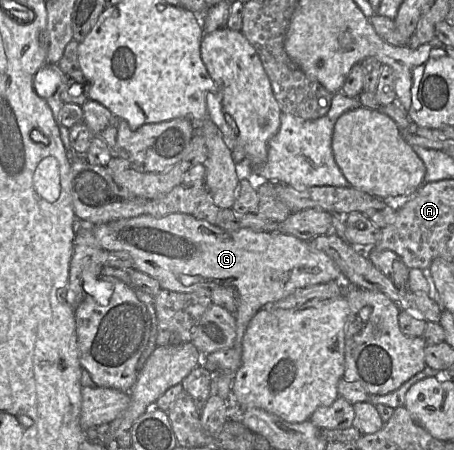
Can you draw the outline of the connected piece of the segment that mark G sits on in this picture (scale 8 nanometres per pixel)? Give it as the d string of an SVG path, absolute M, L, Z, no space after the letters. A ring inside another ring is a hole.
M173 213L162 217L154 217L151 215L140 215L133 218L125 218L119 219L116 221L104 223L104 224L97 224L91 225L90 230L92 231L93 236L96 238L102 249L106 251L127 251L132 259L133 259L133 268L143 273L146 273L156 279L161 289L166 289L174 292L193 292L199 288L209 288L213 289L215 287L224 286L224 287L234 287L238 291L238 308L235 315L236 318L236 339L234 343L234 350L235 350L235 360L233 365L228 371L221 371L221 372L214 372L212 374L211 379L211 395L216 394L225 400L229 393L232 390L232 385L235 379L236 371L241 364L241 356L242 356L242 341L247 330L247 327L251 320L253 319L254 315L264 307L267 303L273 303L279 301L283 298L286 298L290 294L294 293L296 290L300 288L305 288L307 286L316 285L327 283L329 281L338 281L344 284L351 284L346 277L342 274L338 266L335 262L324 252L315 248L311 243L310 240L302 240L300 238L294 237L292 235L283 234L279 232L266 232L266 231L255 231L252 229L239 229L239 230L226 230L215 225L212 225L204 220L198 220L194 218L192 215L183 214L183 213Z

